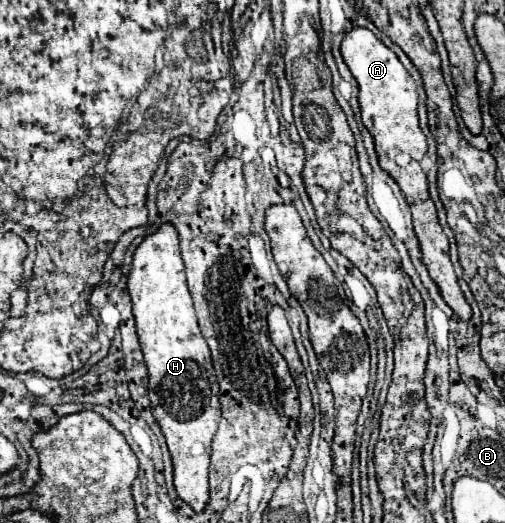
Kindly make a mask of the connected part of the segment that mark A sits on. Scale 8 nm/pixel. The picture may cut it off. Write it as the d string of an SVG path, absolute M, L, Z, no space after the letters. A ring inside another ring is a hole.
M353 28L351 32L345 34L341 42L341 56L359 84L361 118L363 118L363 126L369 130L369 134L375 140L379 166L397 182L411 208L413 230L419 240L423 264L427 266L431 280L437 284L443 300L453 308L453 312L461 320L469 320L471 306L467 304L459 288L457 276L453 272L453 264L449 260L449 240L437 222L437 210L427 192L427 178L419 166L421 158L427 152L427 138L421 132L417 122L415 82L399 62L399 58L367 28Z

